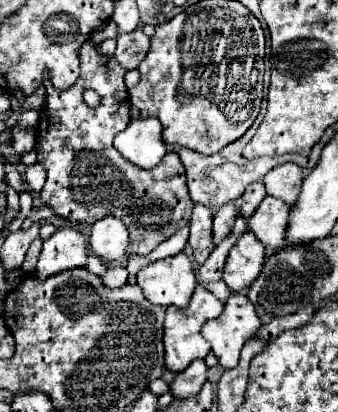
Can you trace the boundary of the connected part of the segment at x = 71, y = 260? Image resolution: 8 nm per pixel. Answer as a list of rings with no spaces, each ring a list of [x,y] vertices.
[[[60,228],[48,238],[38,256],[38,266],[34,276],[46,280],[64,270],[82,268],[88,258],[88,248],[84,236],[74,228]]]

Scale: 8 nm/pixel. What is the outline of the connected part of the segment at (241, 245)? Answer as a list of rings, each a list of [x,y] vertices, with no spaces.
[[[248,230],[230,250],[226,258],[222,280],[232,292],[240,292],[258,278],[262,264],[264,264],[264,246]]]

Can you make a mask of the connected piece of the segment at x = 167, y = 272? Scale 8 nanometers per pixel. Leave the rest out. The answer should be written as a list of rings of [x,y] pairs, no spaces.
[[[184,252],[152,262],[138,272],[138,286],[158,306],[186,308],[196,288],[196,272]]]

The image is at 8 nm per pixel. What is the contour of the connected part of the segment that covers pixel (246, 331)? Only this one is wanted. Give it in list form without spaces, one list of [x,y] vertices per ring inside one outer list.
[[[232,294],[222,316],[218,316],[218,320],[210,320],[206,328],[202,328],[202,334],[212,344],[218,364],[224,370],[230,370],[238,366],[242,346],[254,336],[260,324],[262,322],[246,294]]]

